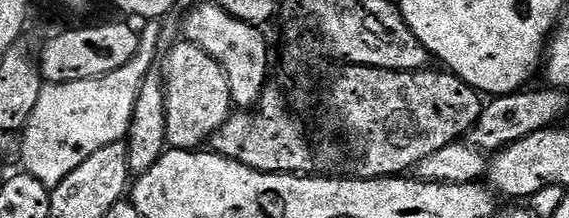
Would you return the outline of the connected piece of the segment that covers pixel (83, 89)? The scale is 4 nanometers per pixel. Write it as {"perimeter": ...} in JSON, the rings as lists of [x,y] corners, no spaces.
{"perimeter":[[[149,20],[142,26],[144,28],[139,32],[137,54],[133,54],[133,58],[125,62],[125,66],[113,70],[107,76],[98,76],[92,80],[78,80],[64,84],[44,83],[37,98],[37,106],[33,106],[33,114],[21,133],[23,142],[21,168],[33,178],[37,178],[37,182],[44,184],[48,190],[55,189],[61,181],[69,178],[69,174],[73,174],[73,170],[77,170],[77,166],[81,166],[81,162],[89,158],[89,154],[97,154],[101,146],[120,143],[130,132],[133,110],[137,106],[137,94],[141,90],[143,79],[156,67],[155,55],[159,52],[159,44],[161,45],[164,21]]]}

